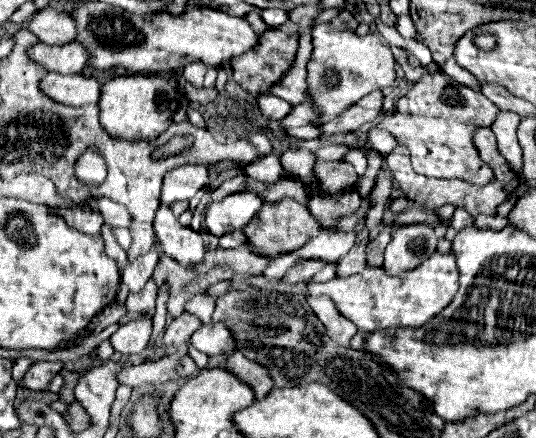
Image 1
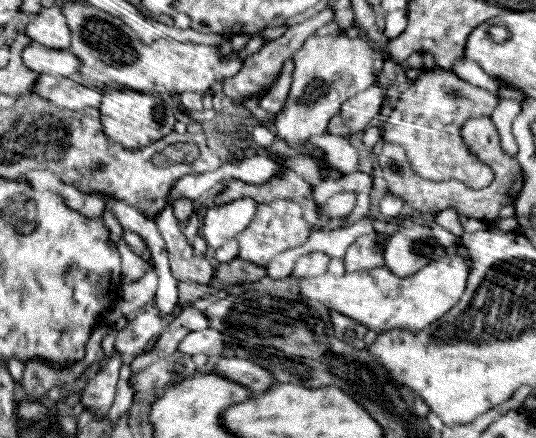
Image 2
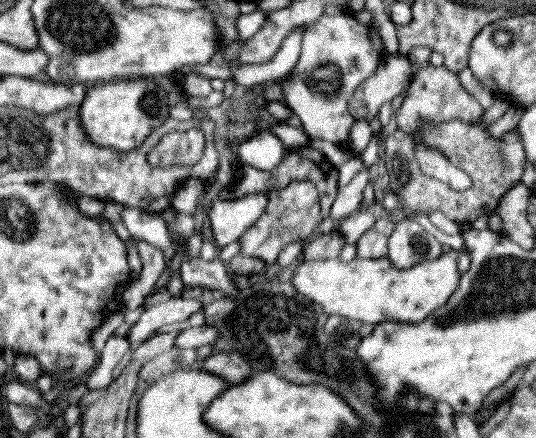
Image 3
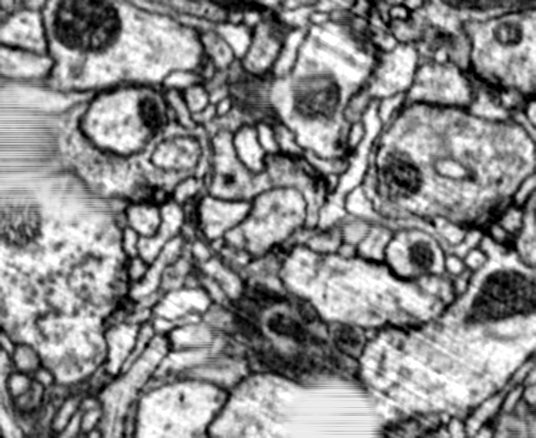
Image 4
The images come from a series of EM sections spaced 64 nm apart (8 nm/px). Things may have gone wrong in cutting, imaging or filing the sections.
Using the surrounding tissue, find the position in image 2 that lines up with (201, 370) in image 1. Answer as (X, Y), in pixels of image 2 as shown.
(199, 370)

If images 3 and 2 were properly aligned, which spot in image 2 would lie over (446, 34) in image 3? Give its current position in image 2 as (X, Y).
(444, 34)

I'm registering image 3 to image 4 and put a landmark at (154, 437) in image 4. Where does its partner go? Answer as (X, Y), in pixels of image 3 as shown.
(144, 434)

